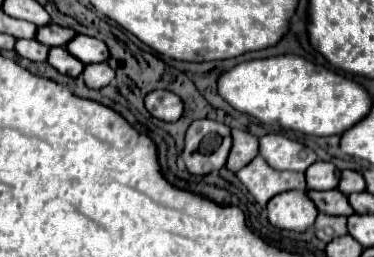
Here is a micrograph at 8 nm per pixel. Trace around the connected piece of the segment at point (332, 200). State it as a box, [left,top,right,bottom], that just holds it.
[307,190,353,216]

